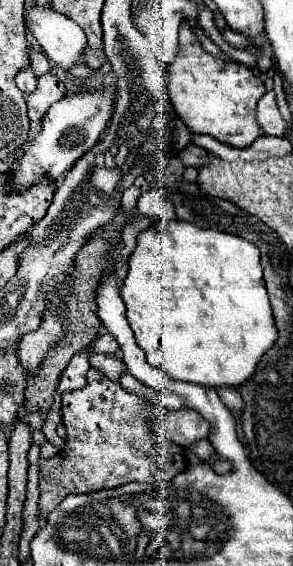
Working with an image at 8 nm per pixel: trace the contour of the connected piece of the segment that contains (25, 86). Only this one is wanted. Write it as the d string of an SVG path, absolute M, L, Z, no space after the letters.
M31 68L19 72L19 76L17 76L17 86L19 86L19 90L23 92L23 96L29 96L29 94L35 90L37 80L35 80L35 74L33 74Z

